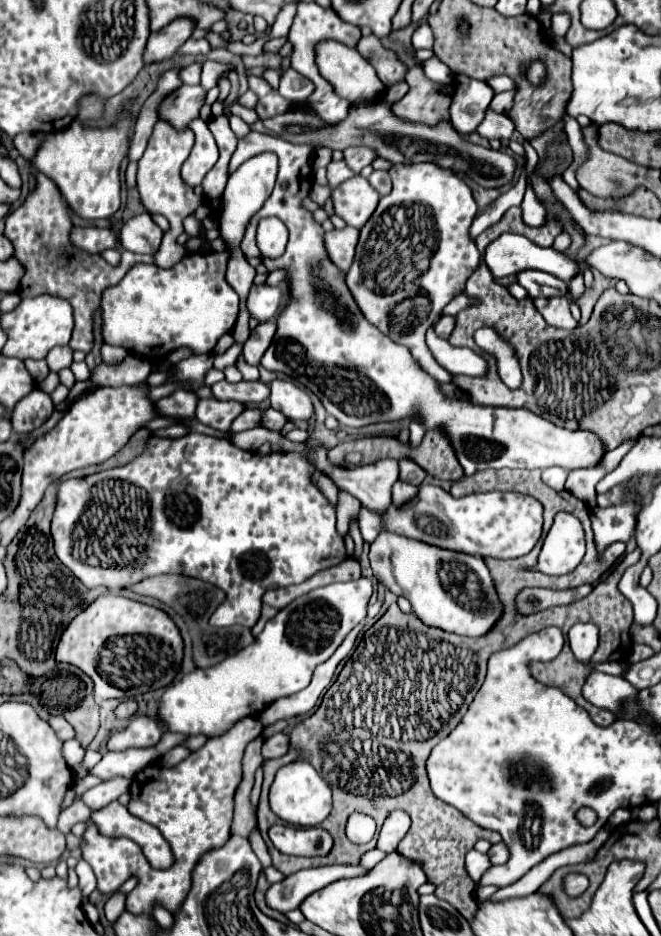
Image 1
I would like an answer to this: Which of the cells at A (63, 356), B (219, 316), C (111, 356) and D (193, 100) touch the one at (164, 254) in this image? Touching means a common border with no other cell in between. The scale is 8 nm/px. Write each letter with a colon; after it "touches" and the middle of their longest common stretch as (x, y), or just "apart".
A: apart
B: touches (171, 266)
C: apart
D: touches (172, 124)

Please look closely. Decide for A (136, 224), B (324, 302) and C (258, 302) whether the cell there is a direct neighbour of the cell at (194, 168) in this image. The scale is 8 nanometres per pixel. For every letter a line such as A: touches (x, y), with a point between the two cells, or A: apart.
A: apart
B: touches (217, 152)
C: apart

